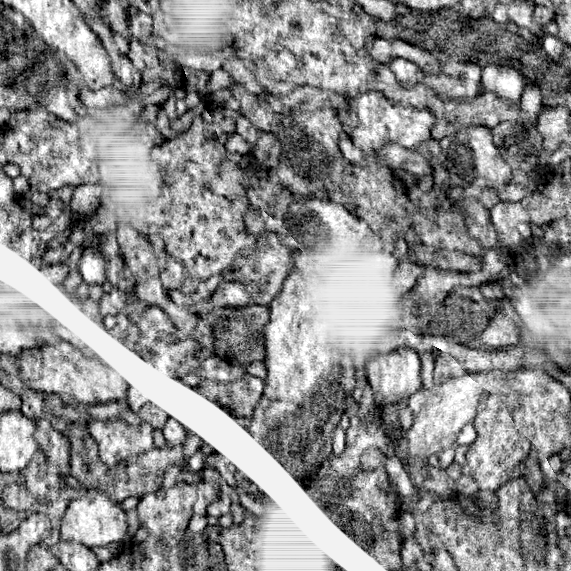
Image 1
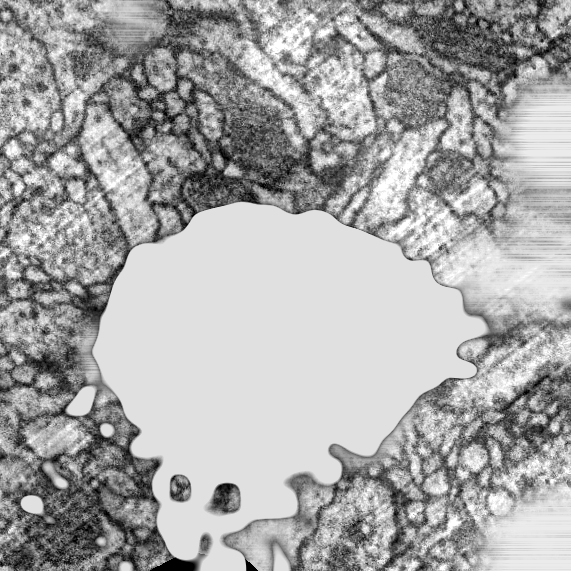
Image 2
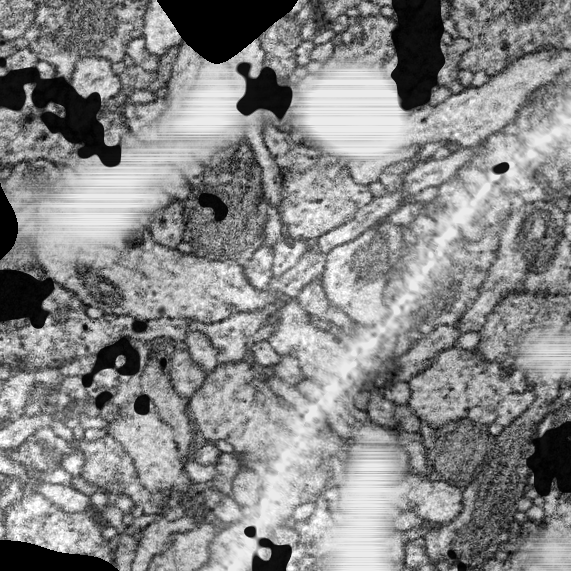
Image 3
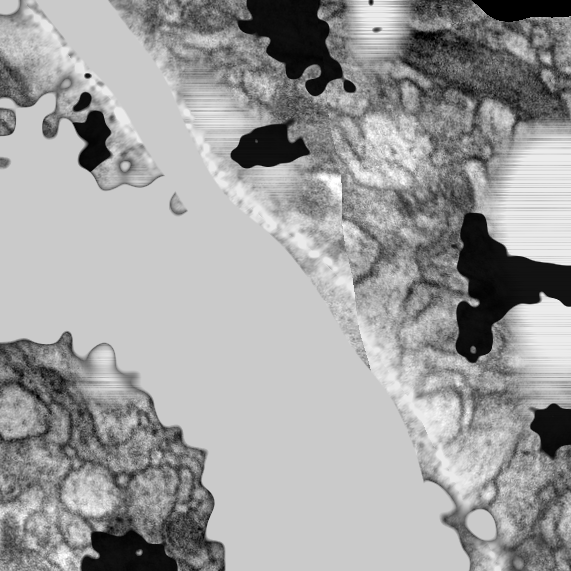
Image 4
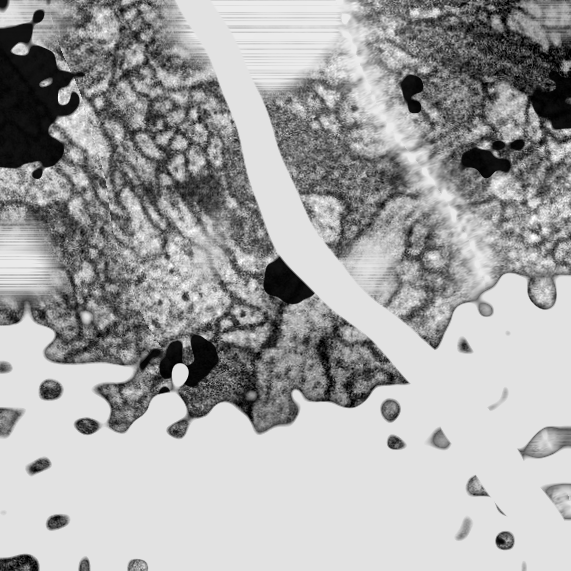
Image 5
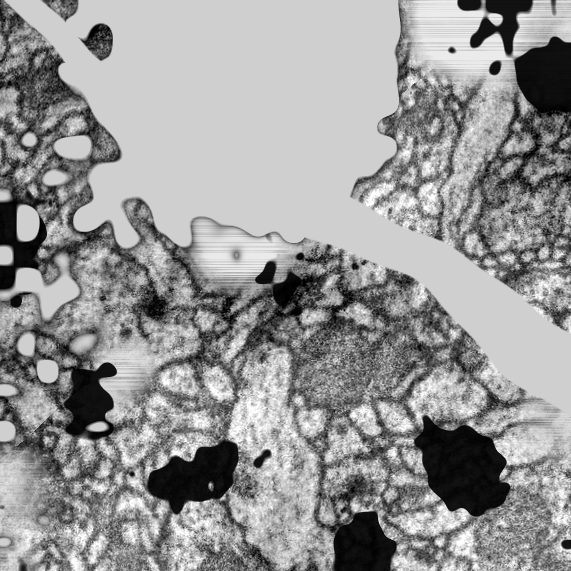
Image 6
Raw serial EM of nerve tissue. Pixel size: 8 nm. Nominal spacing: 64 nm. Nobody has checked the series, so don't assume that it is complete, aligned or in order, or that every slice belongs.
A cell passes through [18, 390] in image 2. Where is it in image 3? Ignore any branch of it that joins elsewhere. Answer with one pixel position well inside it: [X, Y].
[186, 65]

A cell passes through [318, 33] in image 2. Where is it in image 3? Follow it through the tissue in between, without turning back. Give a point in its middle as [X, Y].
[518, 382]

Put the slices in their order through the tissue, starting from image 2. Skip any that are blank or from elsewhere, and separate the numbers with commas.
2, 6, 3, 5, 4, 1

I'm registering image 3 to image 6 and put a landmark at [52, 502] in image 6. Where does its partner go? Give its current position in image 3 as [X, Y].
[57, 482]

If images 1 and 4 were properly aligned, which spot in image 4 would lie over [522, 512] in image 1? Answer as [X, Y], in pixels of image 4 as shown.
[541, 568]

